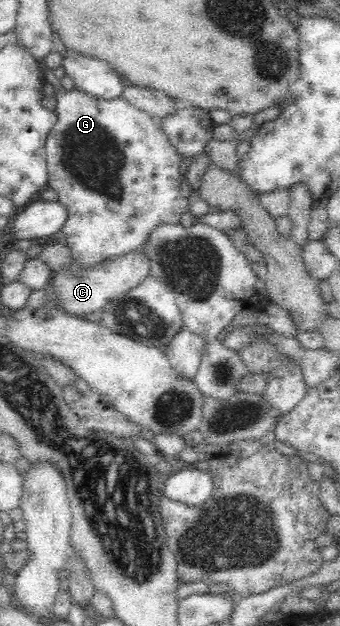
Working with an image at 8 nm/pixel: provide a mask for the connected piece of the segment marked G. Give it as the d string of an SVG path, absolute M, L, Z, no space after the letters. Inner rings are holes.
M63 87L58 91L52 92L57 101L54 112L57 114L58 118L53 129L48 133L45 142L46 162L49 175L47 187L57 192L59 198L57 201L67 209L67 221L65 221L61 233L63 233L63 237L65 237L67 246L70 247L72 257L78 261L78 264L81 267L93 267L93 265L99 265L99 263L103 263L103 261L107 261L107 259L127 255L127 253L131 253L131 251L141 252L143 246L147 244L149 235L159 225L179 224L181 215L189 209L192 202L192 199L183 198L179 191L181 174L184 172L185 166L182 163L184 160L180 158L174 145L171 145L169 138L165 136L161 125L155 122L155 118L137 109L122 97L107 100L97 99L92 95L79 91L75 87L71 90L66 90Z

